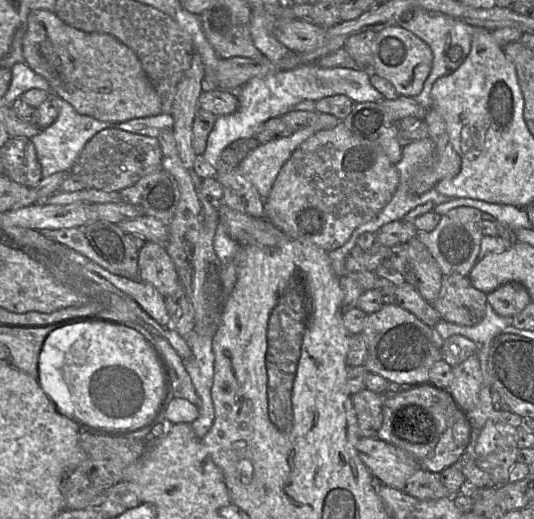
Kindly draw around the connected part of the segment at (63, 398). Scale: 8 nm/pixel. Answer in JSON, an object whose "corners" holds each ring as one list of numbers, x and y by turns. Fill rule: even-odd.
{"corners":[[90,319,62,326,46,337,39,354,38,382,57,410,71,419,74,419,74,405,63,379,64,358,71,345,93,322,101,322,102,326,106,322,109,324,109,321]]}

